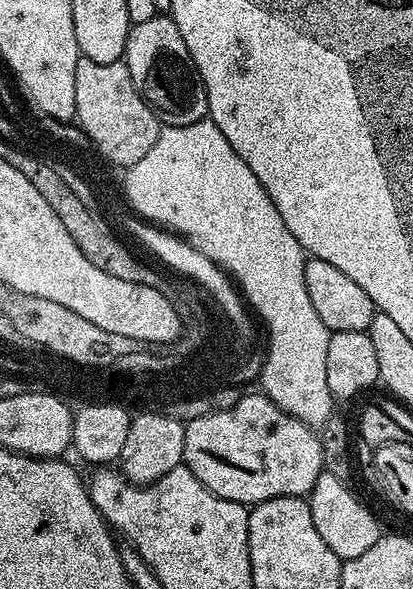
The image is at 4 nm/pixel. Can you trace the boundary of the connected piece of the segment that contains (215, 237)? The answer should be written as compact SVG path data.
M210 120L184 126L163 126L157 136L157 144L153 144L153 148L149 148L149 152L145 152L145 156L141 156L141 160L137 160L137 164L126 168L123 192L130 209L139 218L152 224L158 224L160 227L190 240L200 250L210 255L234 279L242 297L255 310L262 325L263 322L267 325L267 358L265 354L261 362L261 369L257 374L258 385L263 385L260 386L262 393L277 403L285 413L301 420L306 426L322 427L337 406L336 399L332 398L329 392L329 380L325 380L325 356L329 356L329 340L332 331L327 330L325 324L321 324L321 316L317 316L313 303L309 301L309 292L305 292L305 251L301 248L301 244L297 244L297 236L293 236L293 232L289 232L289 228L285 228L285 220L281 220L281 212L277 212L273 200L269 200L269 192L265 192L265 188L261 188L261 180L257 180L257 176L253 176L249 164L245 164L245 160L241 160L241 156L237 156L237 152L233 152L233 144L229 144L229 140L225 140L225 136L221 136L221 128L217 128L217 124L213 124Z

